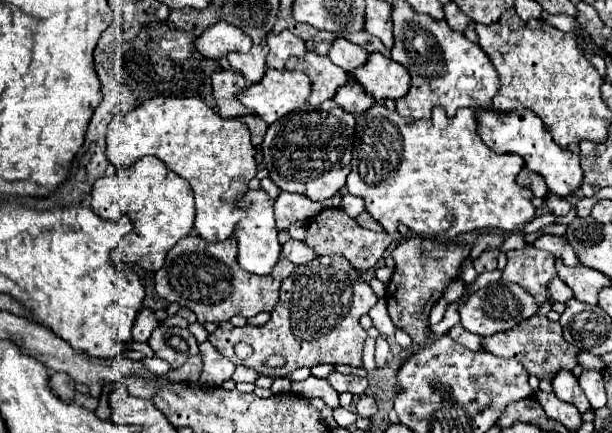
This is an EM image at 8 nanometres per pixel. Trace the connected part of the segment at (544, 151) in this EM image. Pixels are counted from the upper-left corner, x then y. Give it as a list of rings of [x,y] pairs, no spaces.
[[[516,109],[510,113],[498,113],[498,111],[476,111],[478,117],[478,131],[484,143],[496,151],[496,153],[518,153],[524,159],[524,165],[540,173],[546,179],[546,185],[550,191],[554,191],[560,197],[574,195],[576,189],[582,185],[584,171],[580,167],[580,157],[568,151],[566,147],[560,147],[554,143],[552,135],[544,129],[542,119],[538,119],[534,113],[526,109]]]

